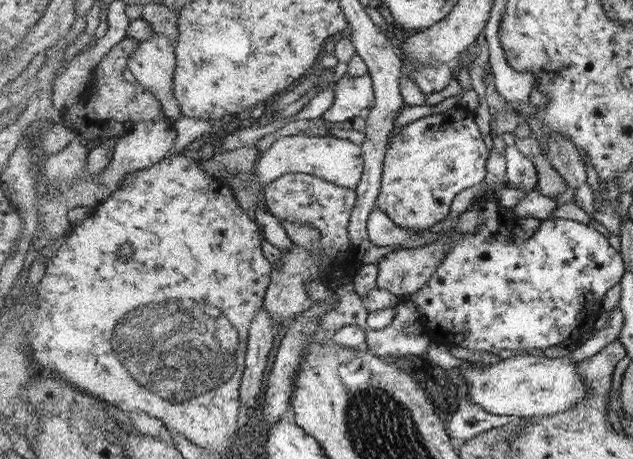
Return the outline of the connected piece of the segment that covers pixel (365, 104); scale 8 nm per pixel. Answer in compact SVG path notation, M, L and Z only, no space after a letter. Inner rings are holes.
M368 73L361 77L344 74L335 82L333 93L333 105L320 115L331 126L358 119L360 111L371 110L376 103L373 78Z

